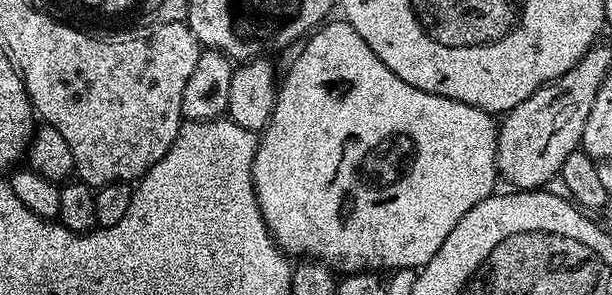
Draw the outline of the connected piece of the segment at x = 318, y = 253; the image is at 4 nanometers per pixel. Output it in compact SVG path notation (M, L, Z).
M343 19L329 20L319 26L306 40L306 49L295 60L294 65L283 74L276 90L274 111L270 115L268 125L259 134L254 163L252 164L252 182L256 192L256 202L262 211L262 219L272 233L276 244L285 254L296 259L315 259L328 266L340 275L351 275L368 271L395 271L398 269L423 269L434 255L438 255L438 247L446 243L446 235L458 227L458 219L470 211L470 207L478 207L482 199L491 197L497 188L498 170L496 167L496 134L498 121L493 114L482 111L478 107L470 107L466 103L458 103L454 99L446 99L442 95L430 95L418 87L410 87L406 79L398 79L374 51L354 31L354 27Z

